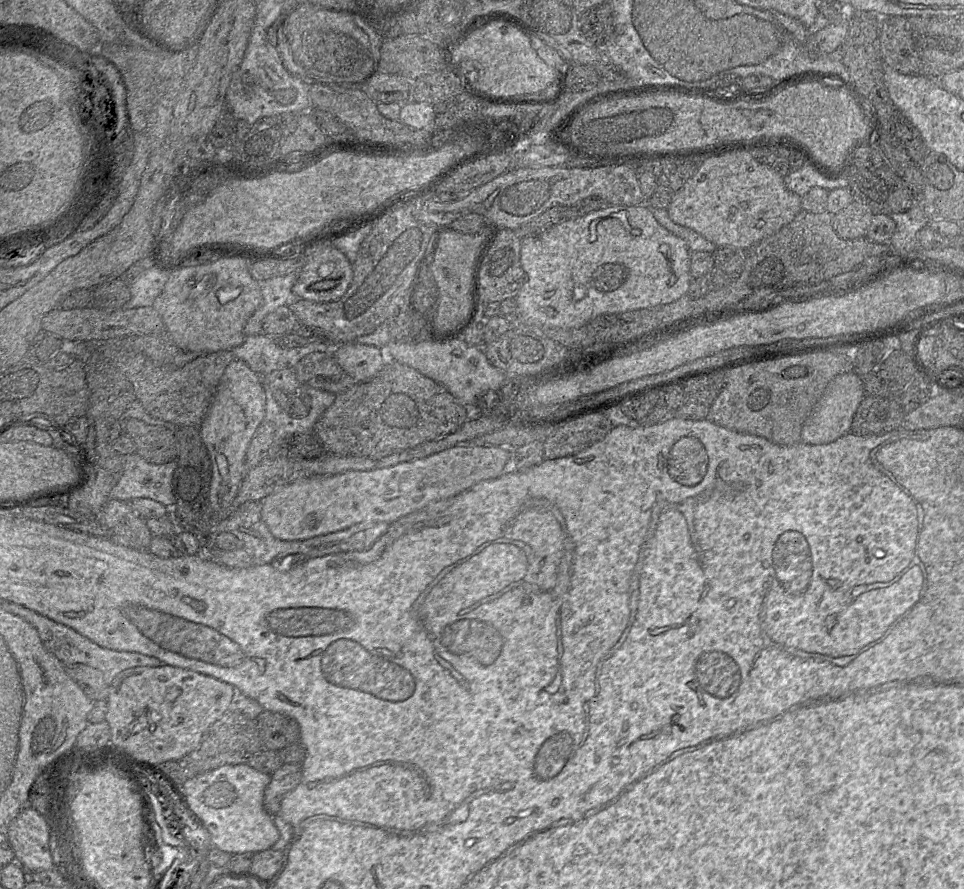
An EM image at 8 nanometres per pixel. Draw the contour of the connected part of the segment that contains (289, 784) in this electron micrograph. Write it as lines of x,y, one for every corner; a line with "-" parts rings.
283,763
271,774
263,800
264,808
271,816
277,815
282,798
300,783
301,777
301,764
296,763

